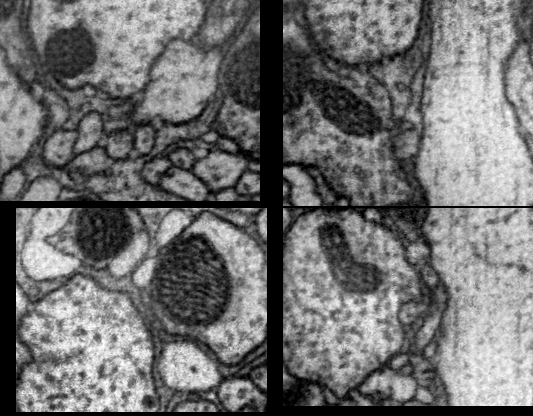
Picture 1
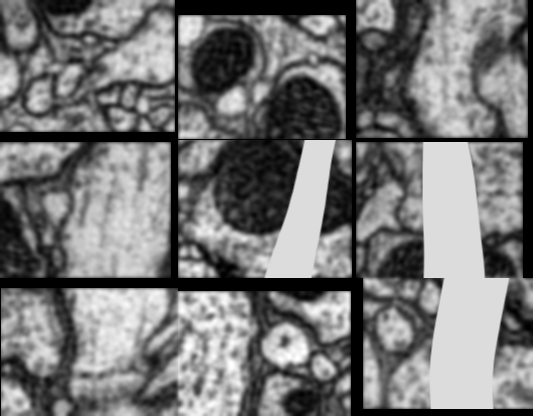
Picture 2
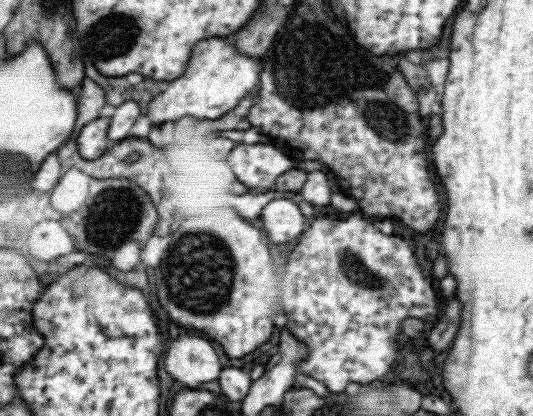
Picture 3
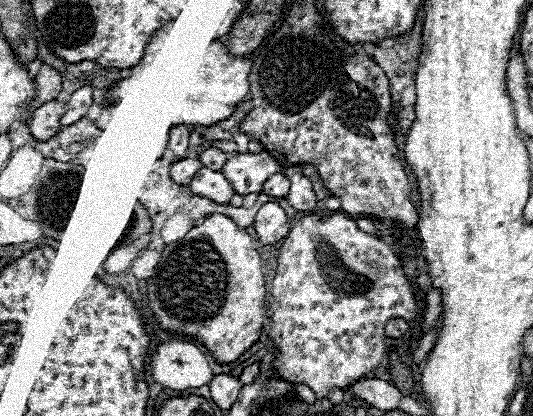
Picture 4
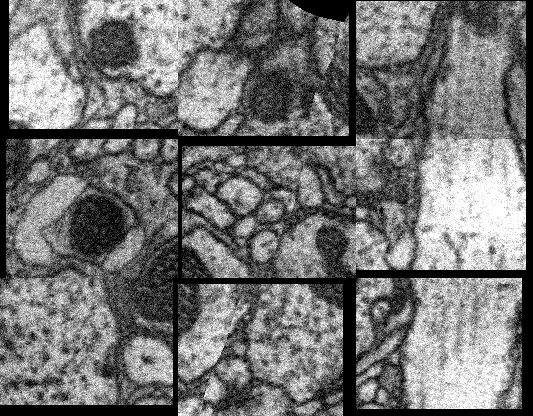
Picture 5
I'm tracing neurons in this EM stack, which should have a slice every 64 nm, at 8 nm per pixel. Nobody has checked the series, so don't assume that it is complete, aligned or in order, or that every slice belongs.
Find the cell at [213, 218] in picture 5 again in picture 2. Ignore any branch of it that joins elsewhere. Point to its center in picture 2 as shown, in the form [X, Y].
[317, 23]

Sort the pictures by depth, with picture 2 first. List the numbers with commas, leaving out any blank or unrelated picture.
2, 3, 4, 1, 5

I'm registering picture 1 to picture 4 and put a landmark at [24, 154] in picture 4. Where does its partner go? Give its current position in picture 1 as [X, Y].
[38, 188]

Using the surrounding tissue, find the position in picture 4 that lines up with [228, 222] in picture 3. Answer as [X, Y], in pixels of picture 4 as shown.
[223, 232]

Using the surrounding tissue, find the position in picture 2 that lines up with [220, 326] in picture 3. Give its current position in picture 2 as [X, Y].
[317, 310]

